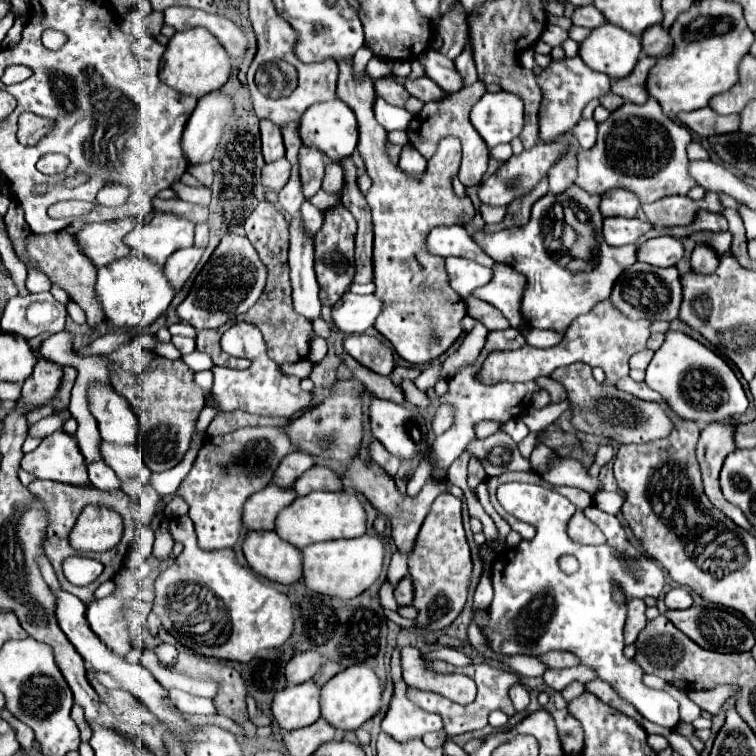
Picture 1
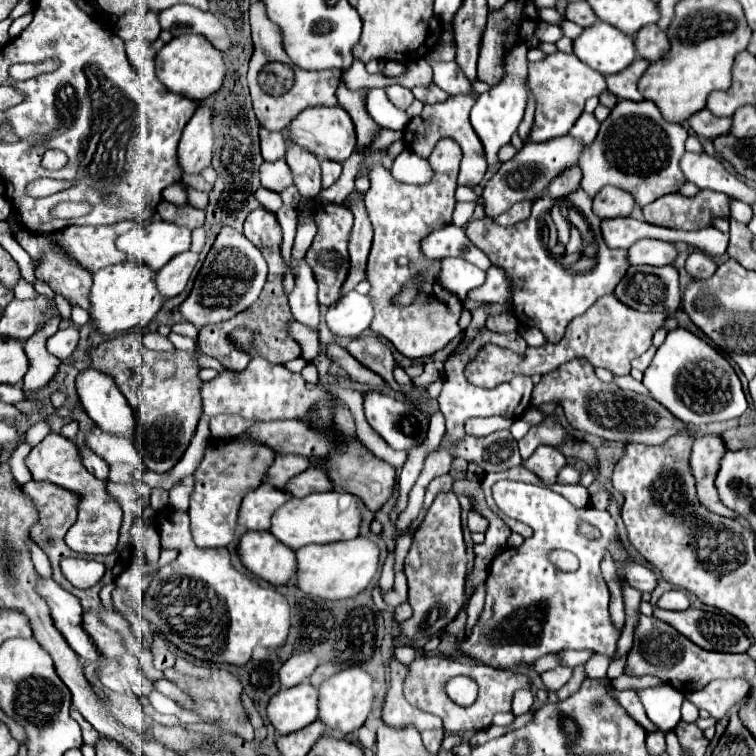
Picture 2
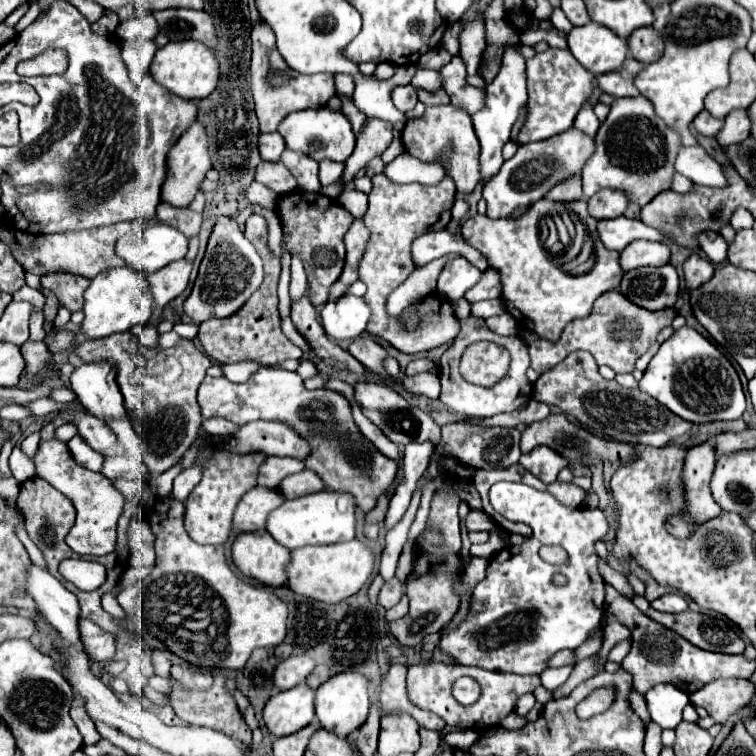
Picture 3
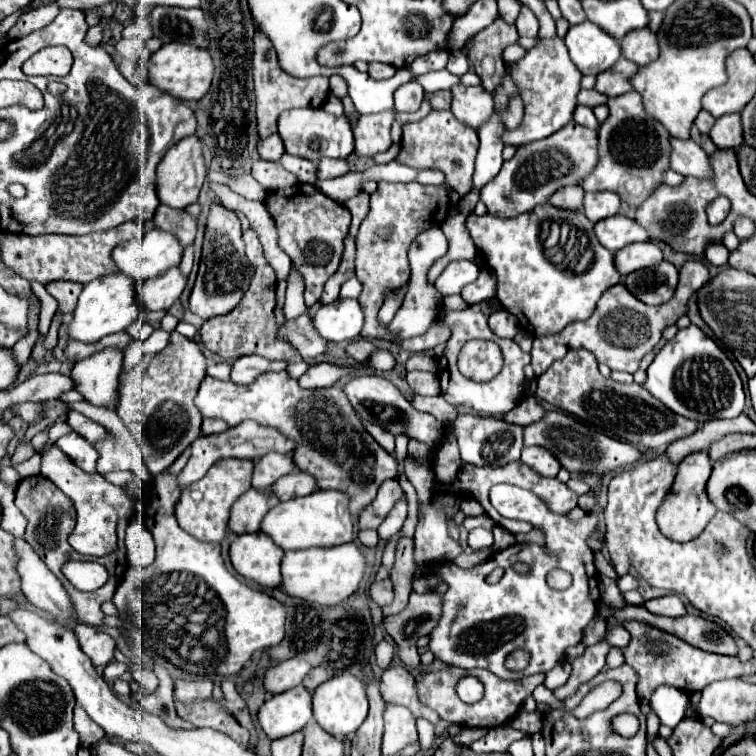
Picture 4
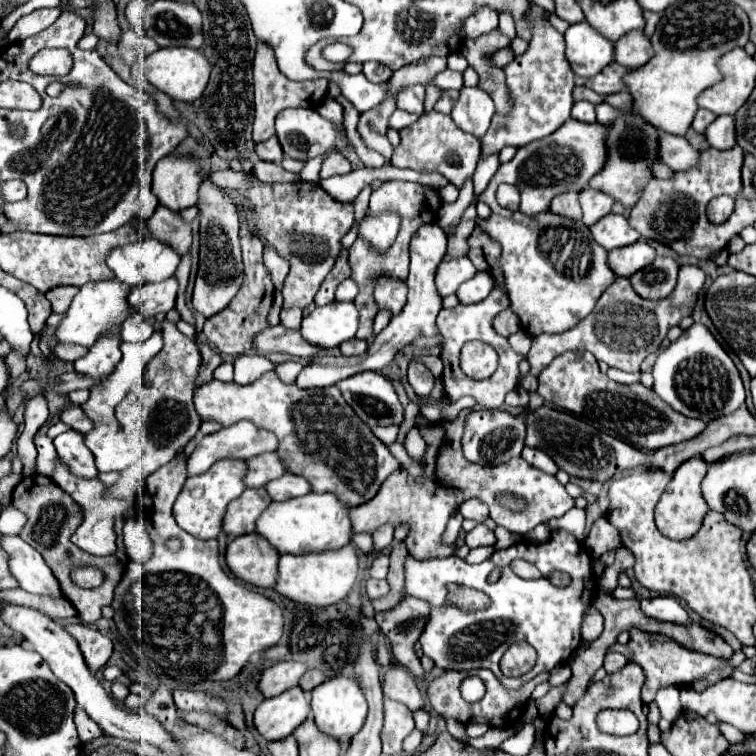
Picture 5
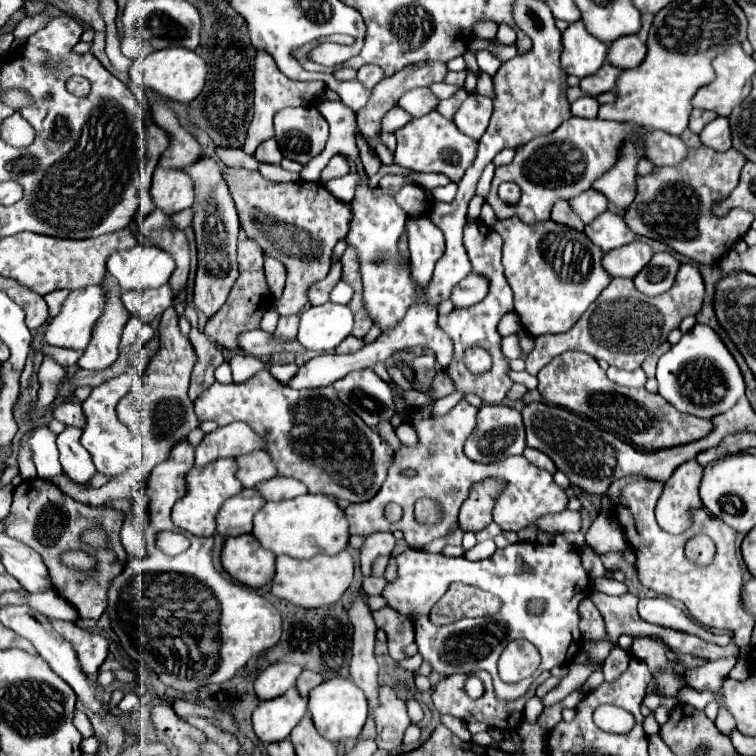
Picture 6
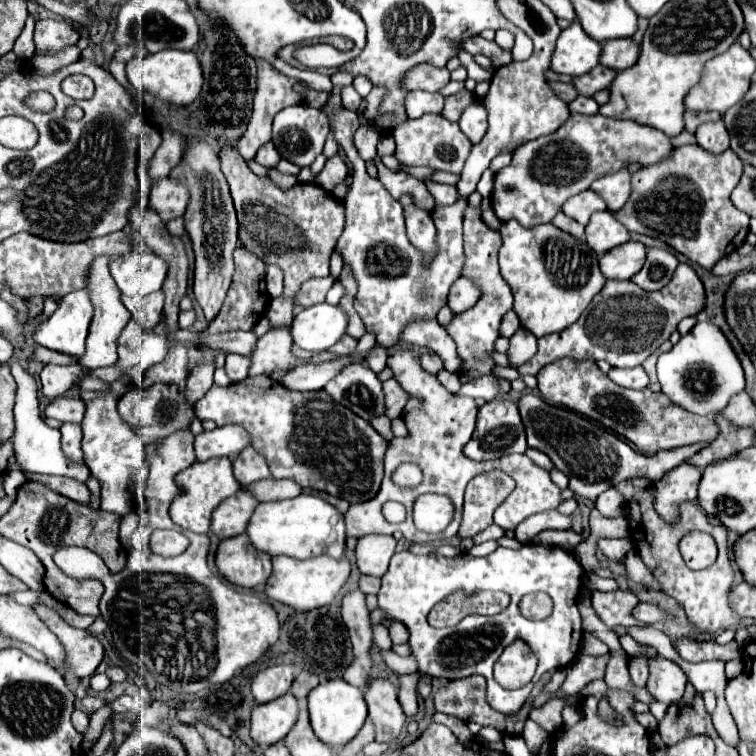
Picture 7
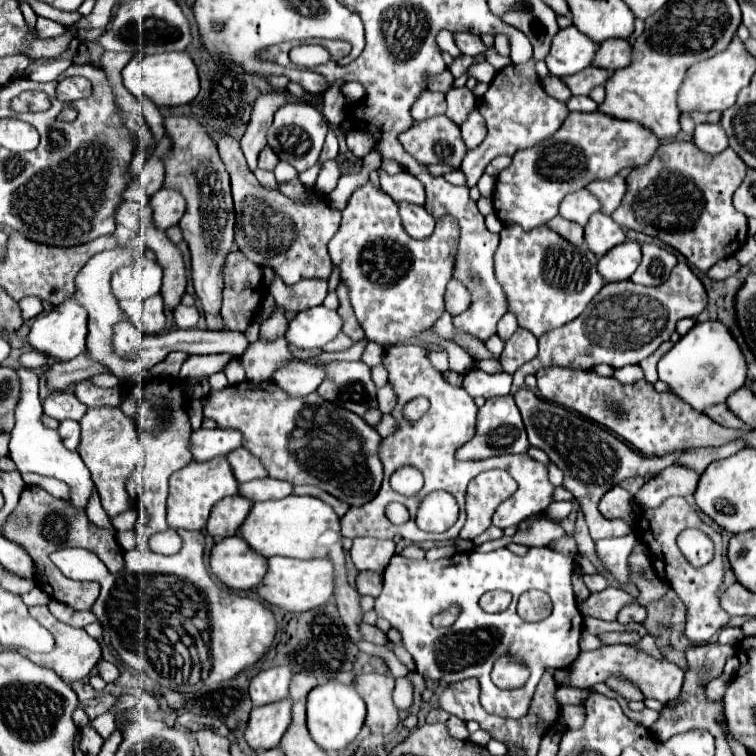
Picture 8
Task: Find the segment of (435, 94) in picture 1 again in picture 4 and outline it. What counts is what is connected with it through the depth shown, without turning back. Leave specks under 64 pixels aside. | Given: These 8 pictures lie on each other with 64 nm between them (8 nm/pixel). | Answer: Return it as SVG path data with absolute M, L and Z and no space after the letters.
M440 90L434 94L428 94L428 98L430 98L434 110L448 110L452 104L452 92L450 90Z

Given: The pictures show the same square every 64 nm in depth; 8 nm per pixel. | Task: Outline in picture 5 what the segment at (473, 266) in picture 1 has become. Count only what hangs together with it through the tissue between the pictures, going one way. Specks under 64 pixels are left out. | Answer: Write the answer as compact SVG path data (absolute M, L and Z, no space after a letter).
M458 256L458 258L450 258L450 260L442 260L438 264L438 270L436 270L436 290L438 294L444 298L444 296L450 296L456 292L456 288L472 278L478 270L472 266L470 258L468 256Z

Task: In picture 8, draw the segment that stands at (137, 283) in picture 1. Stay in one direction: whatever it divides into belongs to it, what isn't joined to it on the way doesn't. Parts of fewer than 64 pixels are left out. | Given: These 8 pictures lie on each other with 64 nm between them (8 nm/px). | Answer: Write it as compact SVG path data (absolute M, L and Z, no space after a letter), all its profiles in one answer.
M68 298L64 304L56 306L52 312L44 316L36 316L28 332L28 344L32 350L50 356L54 362L72 360L86 350L86 334L88 334L86 322L88 322L88 314L84 312L84 308L80 308L80 304L74 298Z

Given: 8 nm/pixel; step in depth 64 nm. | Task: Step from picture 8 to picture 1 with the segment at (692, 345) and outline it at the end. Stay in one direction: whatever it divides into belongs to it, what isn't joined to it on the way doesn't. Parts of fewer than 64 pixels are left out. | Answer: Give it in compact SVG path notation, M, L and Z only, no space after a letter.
M666 332L664 344L656 350L650 366L646 368L644 382L662 396L666 406L672 408L676 416L682 420L696 420L698 424L740 416L748 408L744 388L728 362L682 332Z

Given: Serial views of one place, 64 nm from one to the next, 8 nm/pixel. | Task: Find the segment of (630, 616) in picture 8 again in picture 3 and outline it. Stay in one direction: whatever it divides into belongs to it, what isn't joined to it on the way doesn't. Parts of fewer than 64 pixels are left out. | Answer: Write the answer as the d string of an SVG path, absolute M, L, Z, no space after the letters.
M664 594L656 600L650 602L650 606L658 612L668 612L668 614L680 614L688 608L686 604L686 598L682 594Z

